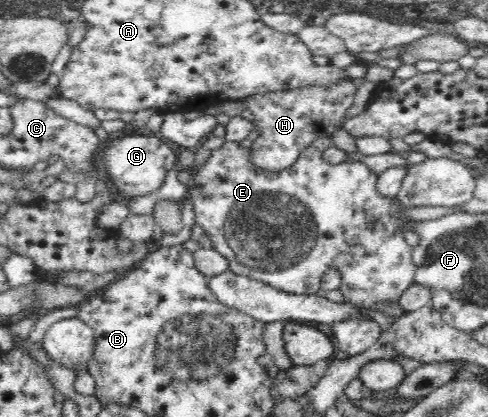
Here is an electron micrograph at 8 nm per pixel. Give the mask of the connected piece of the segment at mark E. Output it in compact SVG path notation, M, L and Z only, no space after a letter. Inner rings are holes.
M225 141L220 149L211 150L212 155L200 169L193 169L191 185L187 190L187 195L191 198L191 203L193 203L196 224L205 231L205 234L209 237L209 241L211 241L212 248L228 261L228 270L235 274L247 276L253 280L263 281L265 285L287 292L287 294L313 295L320 289L321 279L325 273L331 269L335 269L339 271L342 277L340 290L345 296L347 303L352 303L357 307L365 307L365 309L373 309L373 311L377 312L383 312L386 308L386 303L399 305L401 296L414 284L415 272L417 270L412 260L414 249L405 239L405 232L408 230L406 225L411 224L412 221L399 219L395 215L399 210L403 210L404 208L399 200L397 200L397 197L383 197L377 191L379 174L371 171L371 168L362 161L348 162L345 160L339 164L329 164L322 157L322 152L313 145L307 146L301 152L301 156L297 158L297 162L291 168L275 170L275 172L257 168L250 161L249 151L250 148L242 147L238 142Z

